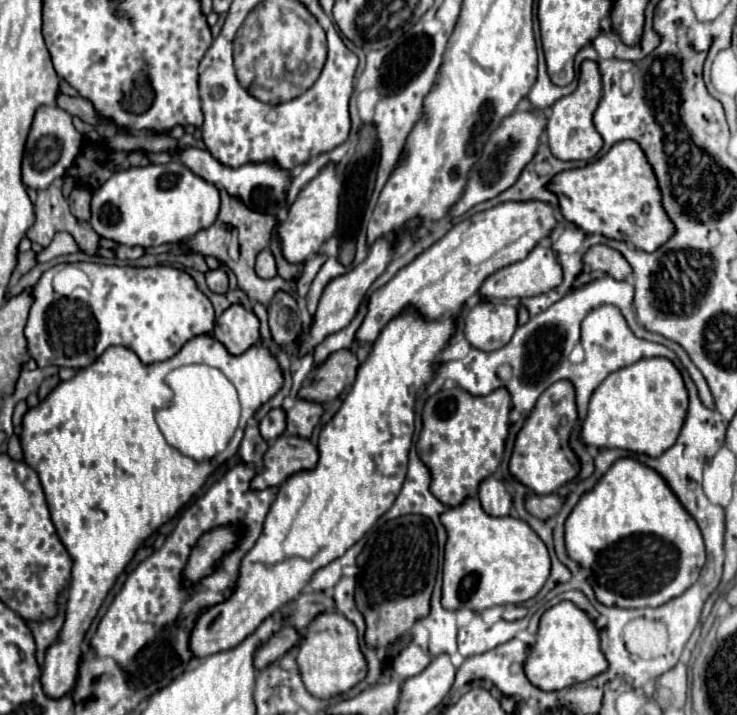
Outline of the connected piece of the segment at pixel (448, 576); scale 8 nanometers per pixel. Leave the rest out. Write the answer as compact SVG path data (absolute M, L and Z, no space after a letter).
M465 498L461 506L441 514L447 530L441 604L447 610L469 608L481 612L491 606L519 604L533 598L545 584L551 568L549 552L527 522L515 516L489 516L477 498Z

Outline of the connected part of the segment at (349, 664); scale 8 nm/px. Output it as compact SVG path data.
M321 612L305 628L297 652L297 664L305 688L317 698L331 698L347 692L367 674L365 658L359 650L357 628L339 612Z

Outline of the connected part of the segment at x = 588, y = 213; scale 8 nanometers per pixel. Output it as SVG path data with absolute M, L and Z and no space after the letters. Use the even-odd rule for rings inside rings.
M633 140L617 142L605 156L599 160L583 166L573 168L557 174L553 180L553 194L559 198L559 210L563 218L571 224L575 224L585 234L601 234L609 240L631 240L635 248L641 248L645 252L655 252L661 244L665 244L673 234L673 224L667 218L667 214L661 208L661 194L657 190L657 180L651 170L651 166L645 160L643 150Z

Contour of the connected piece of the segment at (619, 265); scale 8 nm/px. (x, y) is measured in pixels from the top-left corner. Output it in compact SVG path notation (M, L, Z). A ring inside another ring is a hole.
M591 246L583 254L583 264L591 270L601 268L603 274L613 276L615 280L625 280L631 274L631 268L629 268L627 260L619 252L607 248L607 246Z

